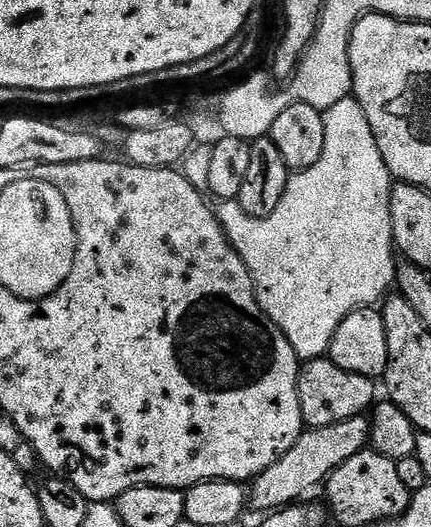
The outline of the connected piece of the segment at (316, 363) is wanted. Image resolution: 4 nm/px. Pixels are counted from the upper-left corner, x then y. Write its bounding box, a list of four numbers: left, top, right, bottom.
[297,356,378,430]

